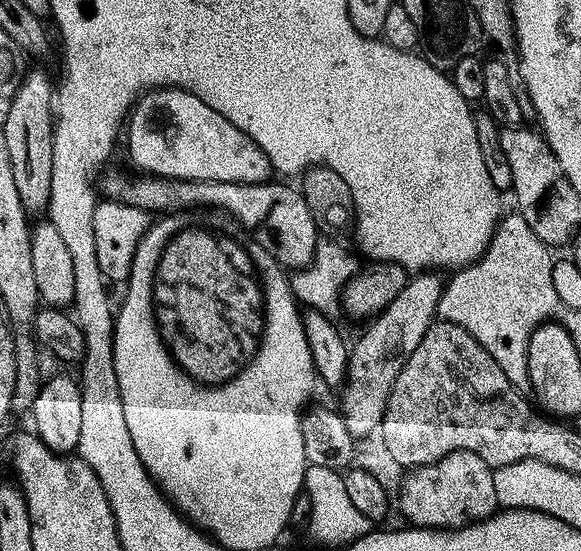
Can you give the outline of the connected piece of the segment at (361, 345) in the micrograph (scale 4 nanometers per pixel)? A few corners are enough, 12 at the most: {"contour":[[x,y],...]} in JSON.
{"contour":[[415,273],[351,345],[338,408],[352,437],[383,420],[446,283]]}

